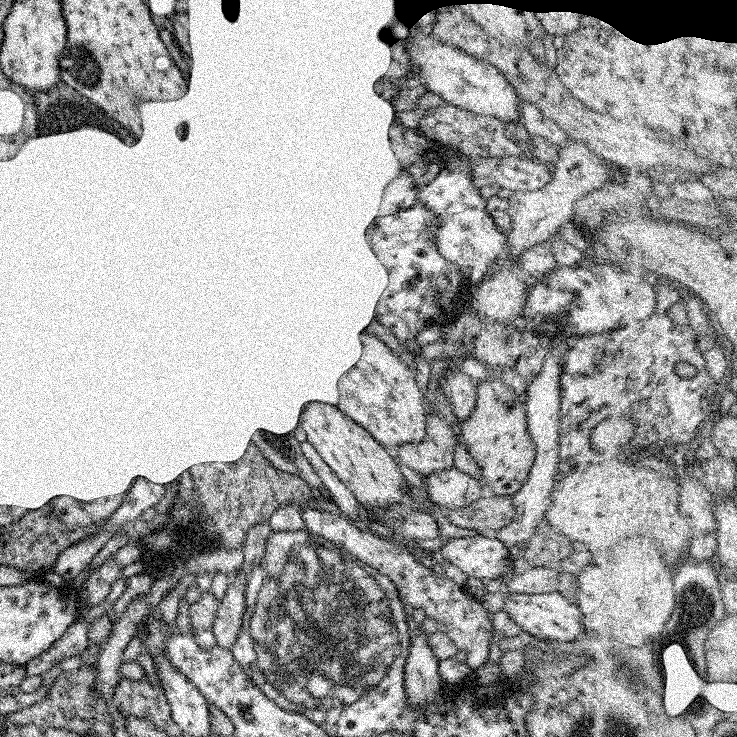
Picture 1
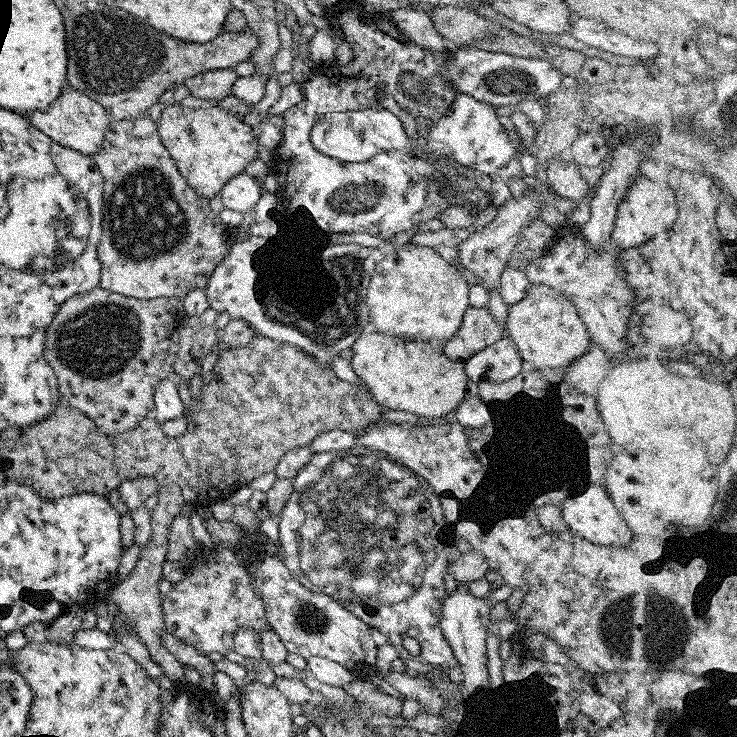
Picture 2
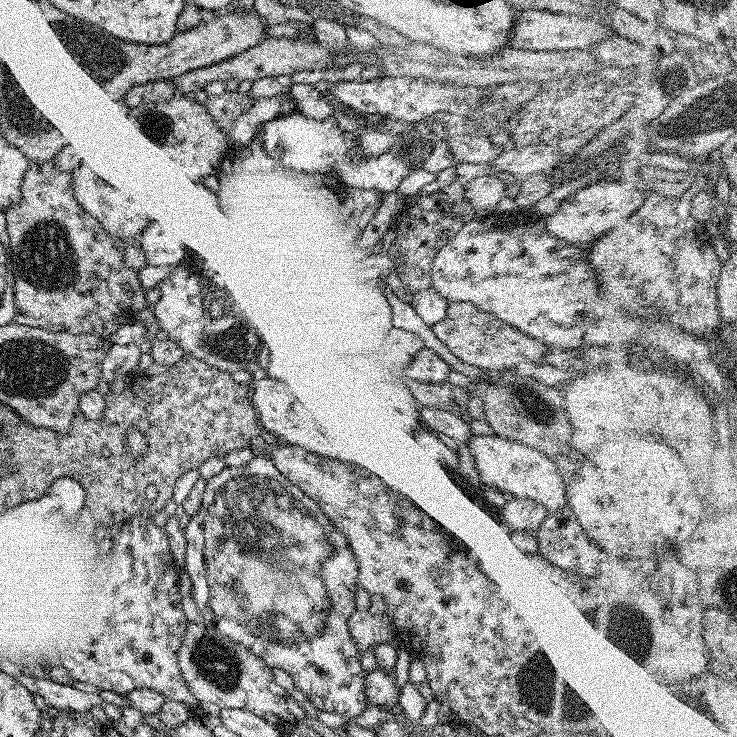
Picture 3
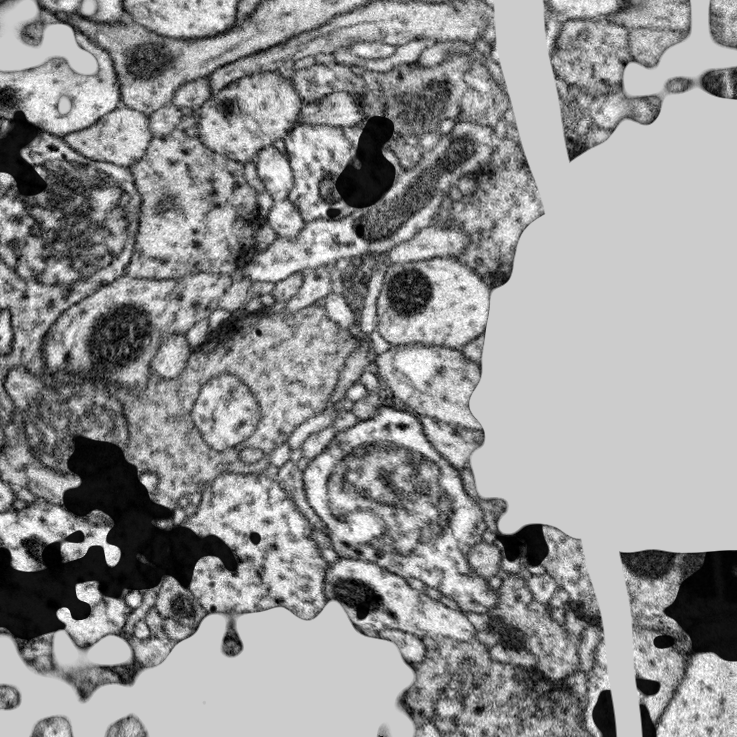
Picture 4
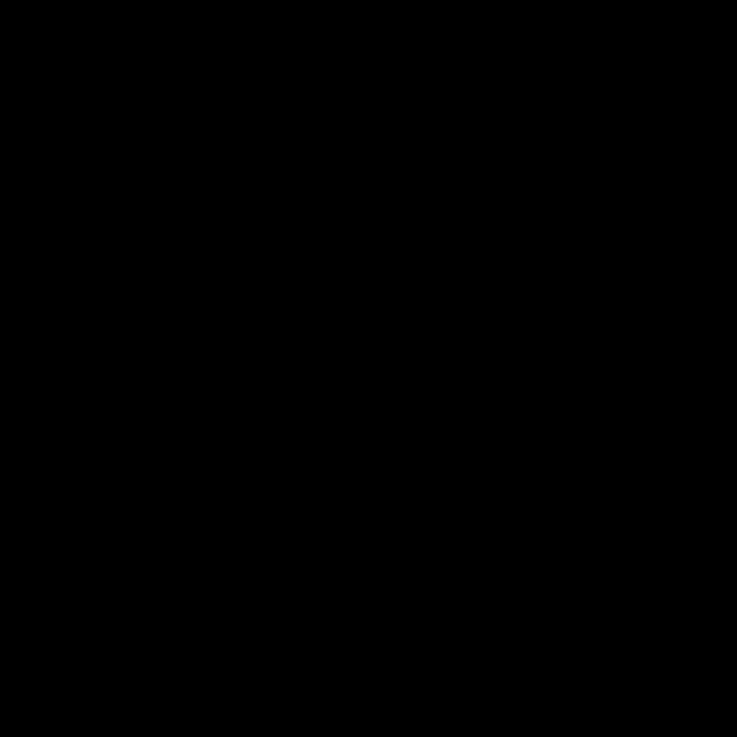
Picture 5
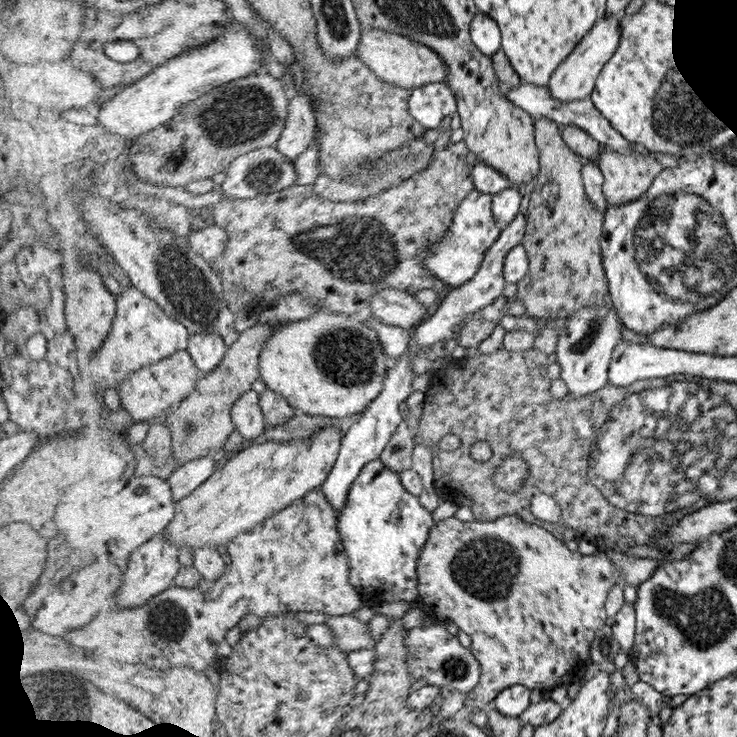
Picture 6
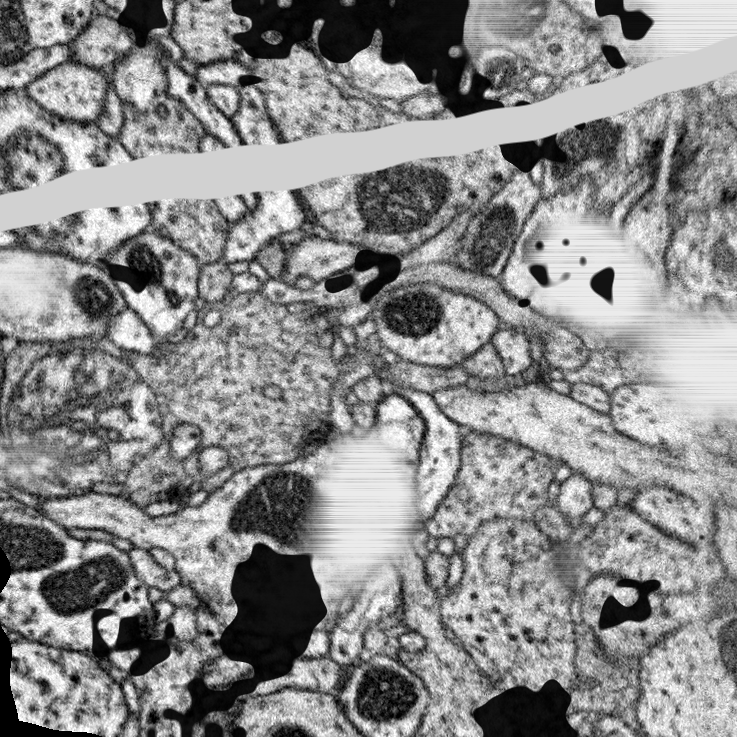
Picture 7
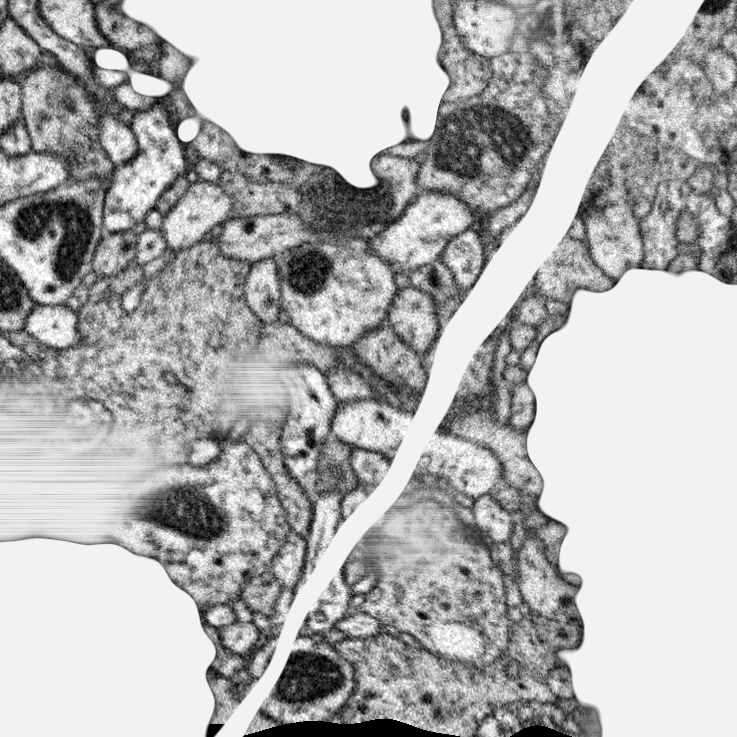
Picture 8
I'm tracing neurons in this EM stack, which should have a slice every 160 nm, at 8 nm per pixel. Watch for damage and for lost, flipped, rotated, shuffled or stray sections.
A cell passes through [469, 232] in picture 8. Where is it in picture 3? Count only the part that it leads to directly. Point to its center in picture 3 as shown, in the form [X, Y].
[427, 304]

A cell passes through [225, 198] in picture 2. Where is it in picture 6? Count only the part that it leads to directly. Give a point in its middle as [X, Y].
[505, 207]

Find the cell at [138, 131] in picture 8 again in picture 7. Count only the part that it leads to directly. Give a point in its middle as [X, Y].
[278, 209]

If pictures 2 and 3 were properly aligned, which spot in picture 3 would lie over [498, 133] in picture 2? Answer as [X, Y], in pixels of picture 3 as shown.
[438, 151]

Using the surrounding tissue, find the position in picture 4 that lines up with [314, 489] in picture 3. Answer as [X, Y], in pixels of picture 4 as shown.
[449, 444]

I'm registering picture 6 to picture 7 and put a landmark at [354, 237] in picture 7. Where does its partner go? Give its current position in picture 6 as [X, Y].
[407, 289]

